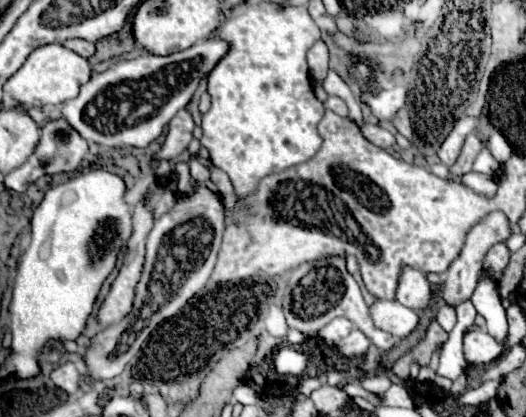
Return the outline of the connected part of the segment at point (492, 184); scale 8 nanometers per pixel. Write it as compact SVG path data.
M470 172L466 176L462 176L462 182L472 188L476 194L484 196L484 198L492 198L498 190L498 182L494 176L484 176L484 174L476 174L476 172Z

